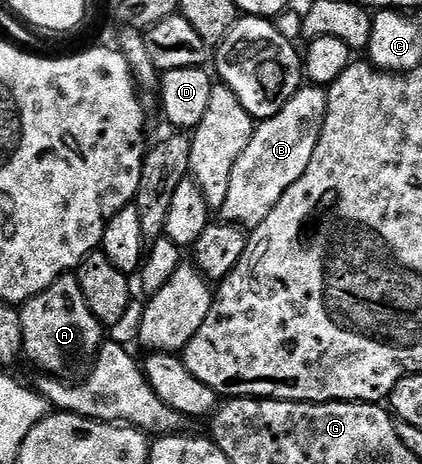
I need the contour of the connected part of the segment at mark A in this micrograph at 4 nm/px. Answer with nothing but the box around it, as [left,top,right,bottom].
[20,275,106,382]

